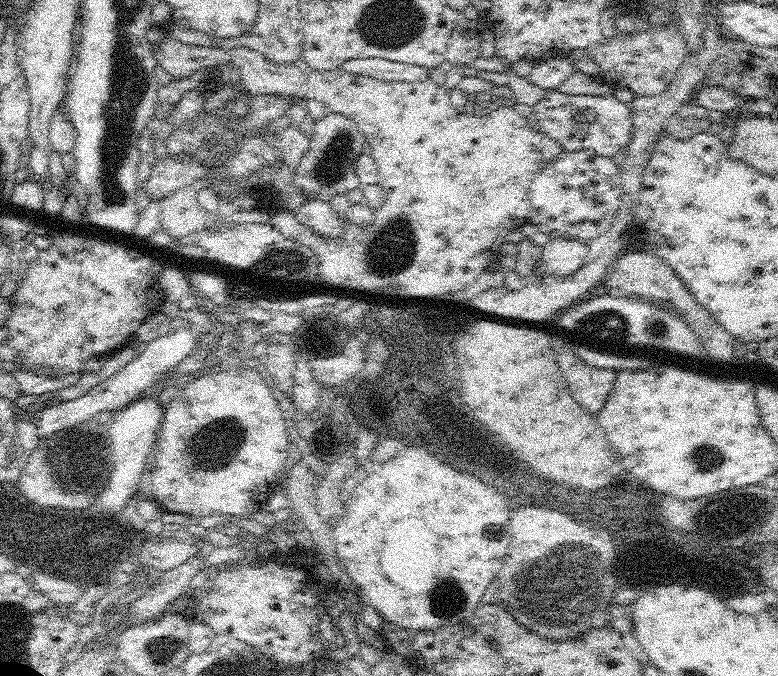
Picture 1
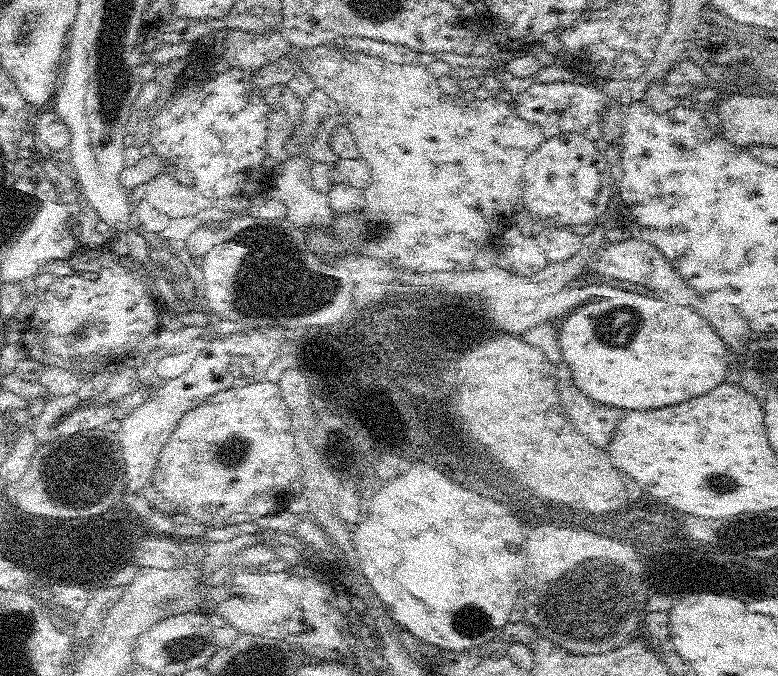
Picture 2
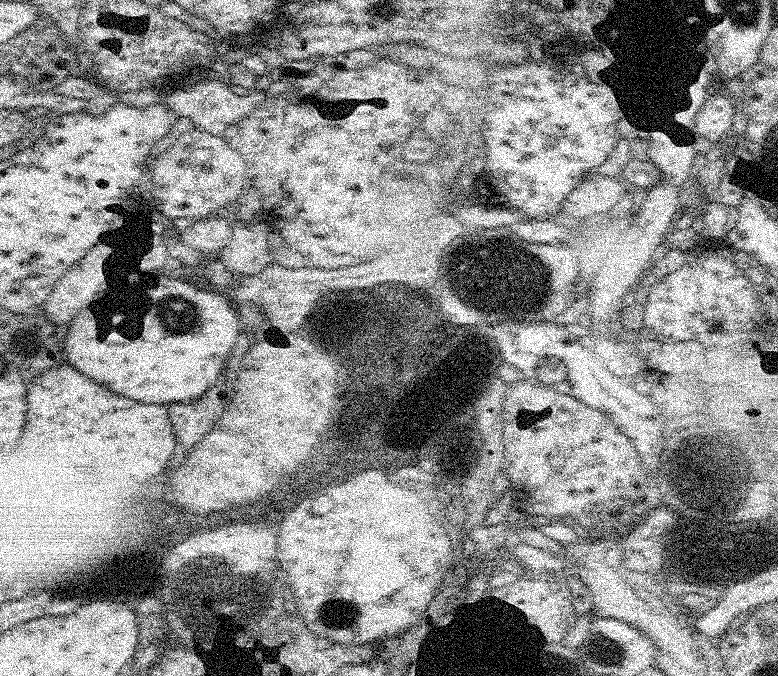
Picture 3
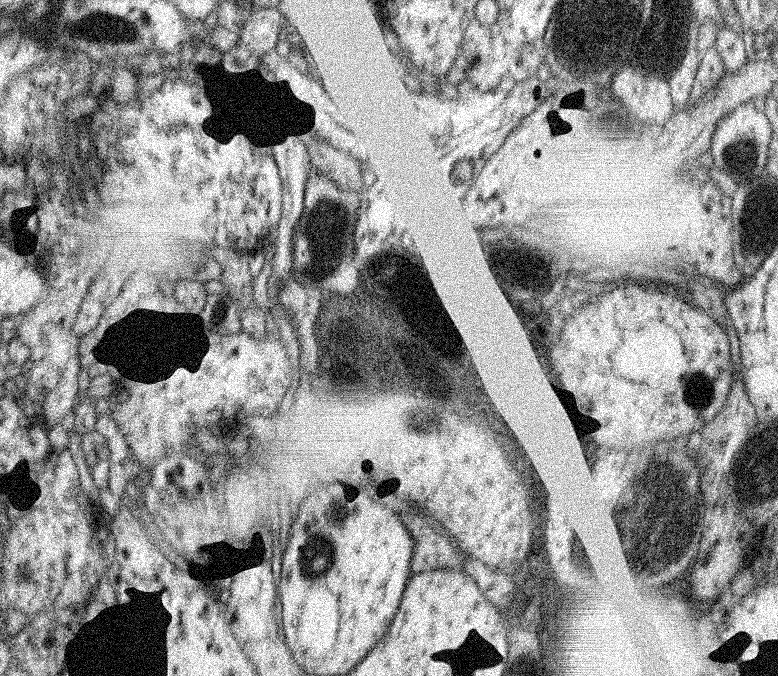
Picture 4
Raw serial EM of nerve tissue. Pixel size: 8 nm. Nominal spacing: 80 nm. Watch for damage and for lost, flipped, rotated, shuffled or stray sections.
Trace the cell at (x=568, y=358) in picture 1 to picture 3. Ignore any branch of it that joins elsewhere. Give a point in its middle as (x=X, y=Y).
(x=190, y=422)

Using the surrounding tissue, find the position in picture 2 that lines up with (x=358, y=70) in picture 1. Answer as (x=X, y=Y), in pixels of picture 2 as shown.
(x=342, y=46)

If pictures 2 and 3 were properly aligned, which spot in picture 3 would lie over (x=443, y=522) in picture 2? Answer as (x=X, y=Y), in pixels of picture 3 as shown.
(x=352, y=518)

